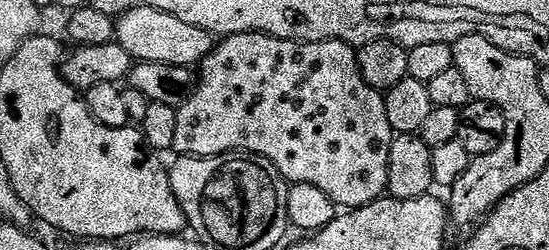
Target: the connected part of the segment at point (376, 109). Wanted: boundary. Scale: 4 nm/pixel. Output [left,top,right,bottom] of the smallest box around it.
[172,34,394,210]

